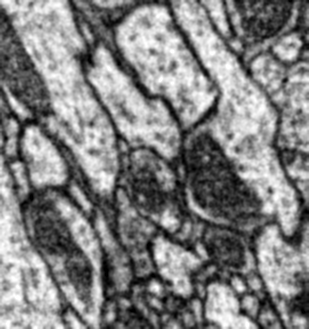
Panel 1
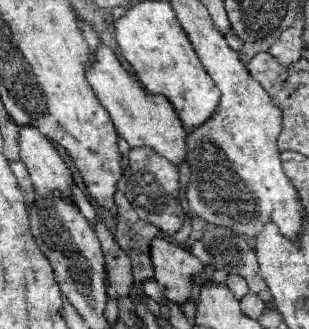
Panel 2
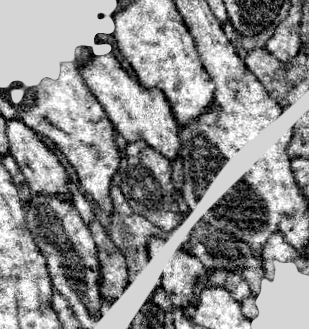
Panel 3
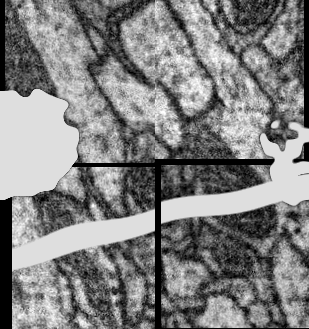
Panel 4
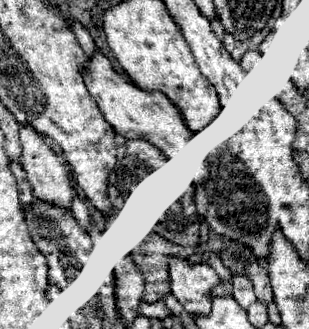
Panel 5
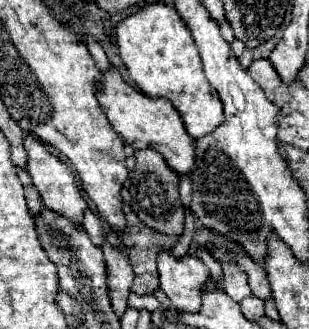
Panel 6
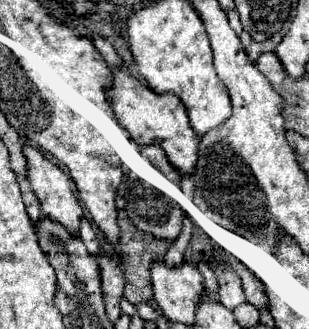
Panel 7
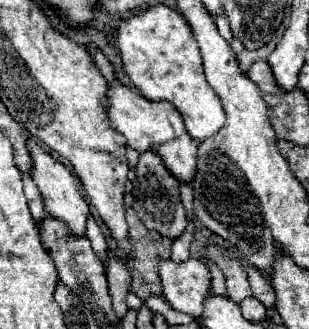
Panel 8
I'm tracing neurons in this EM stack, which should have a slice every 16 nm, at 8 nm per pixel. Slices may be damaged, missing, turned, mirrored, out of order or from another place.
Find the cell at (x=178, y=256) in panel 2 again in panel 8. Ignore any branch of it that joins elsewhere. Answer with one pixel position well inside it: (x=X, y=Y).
(x=187, y=284)

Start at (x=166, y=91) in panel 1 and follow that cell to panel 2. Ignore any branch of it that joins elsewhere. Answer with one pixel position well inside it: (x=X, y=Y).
(x=150, y=39)

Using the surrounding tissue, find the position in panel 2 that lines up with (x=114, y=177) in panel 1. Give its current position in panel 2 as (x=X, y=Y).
(x=113, y=179)

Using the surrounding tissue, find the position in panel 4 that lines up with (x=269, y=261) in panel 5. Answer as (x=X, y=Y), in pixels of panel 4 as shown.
(x=273, y=266)

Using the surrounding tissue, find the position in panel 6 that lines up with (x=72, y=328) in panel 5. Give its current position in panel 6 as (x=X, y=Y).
(x=67, y=321)

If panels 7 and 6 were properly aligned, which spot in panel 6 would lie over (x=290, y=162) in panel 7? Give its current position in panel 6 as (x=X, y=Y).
(x=283, y=171)

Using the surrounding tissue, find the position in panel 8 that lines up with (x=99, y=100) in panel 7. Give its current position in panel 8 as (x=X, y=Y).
(x=93, y=106)

